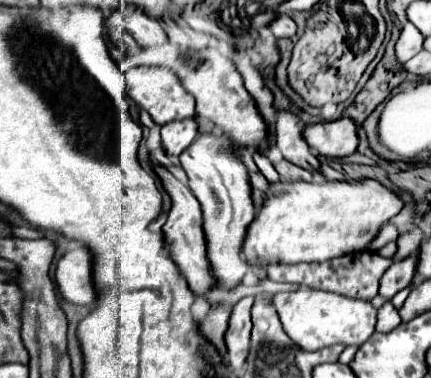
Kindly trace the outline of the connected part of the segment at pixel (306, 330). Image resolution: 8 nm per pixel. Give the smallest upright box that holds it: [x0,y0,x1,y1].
[271,288,377,350]

